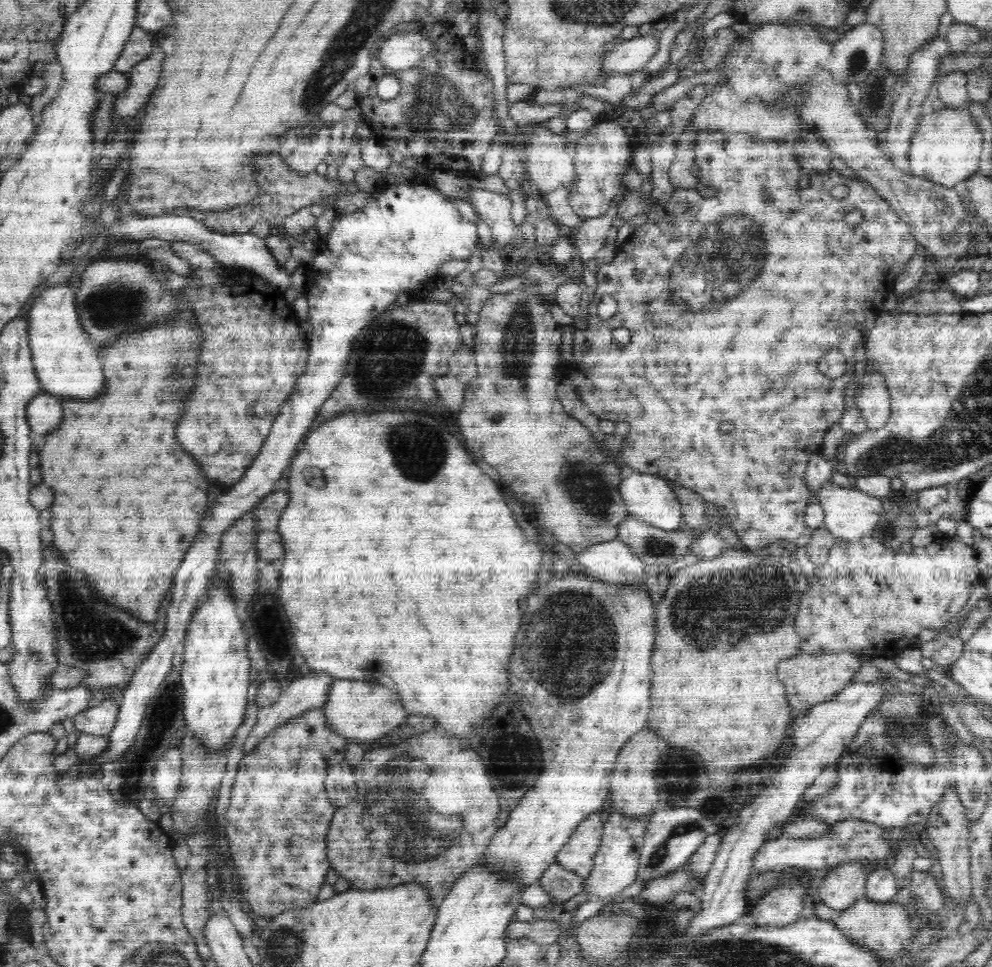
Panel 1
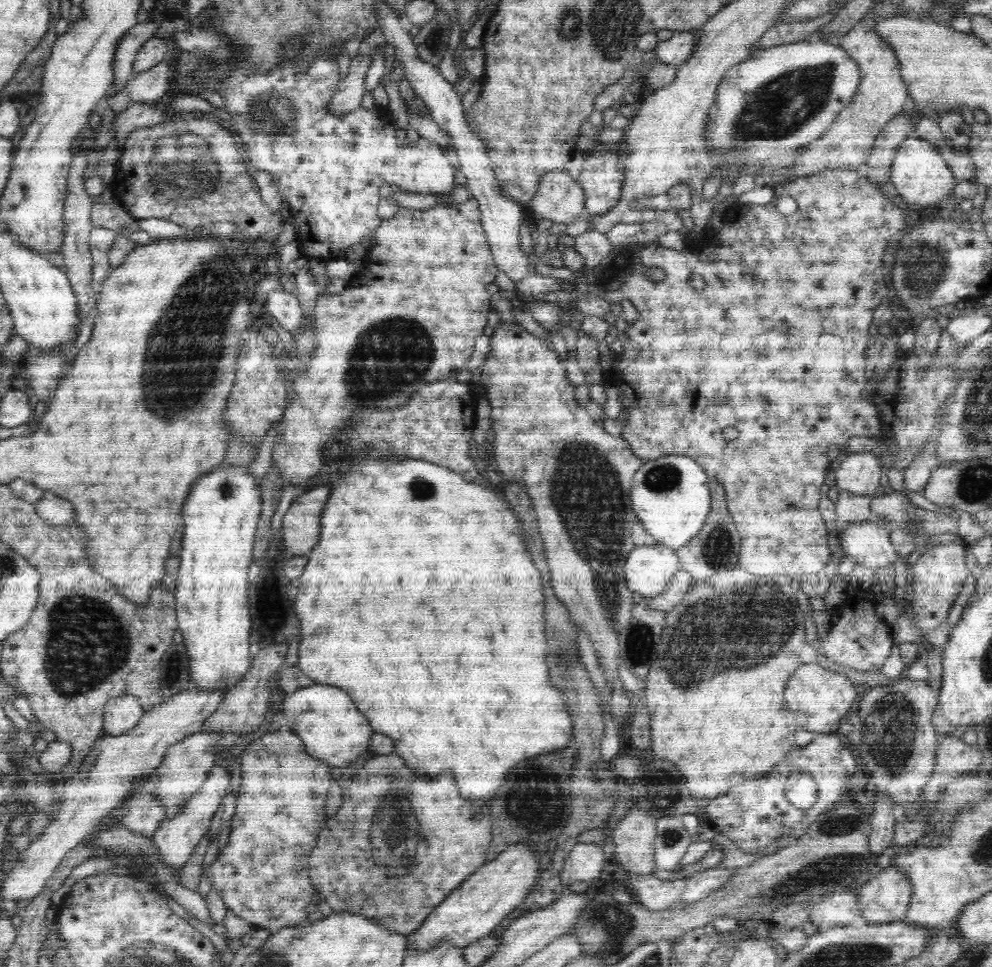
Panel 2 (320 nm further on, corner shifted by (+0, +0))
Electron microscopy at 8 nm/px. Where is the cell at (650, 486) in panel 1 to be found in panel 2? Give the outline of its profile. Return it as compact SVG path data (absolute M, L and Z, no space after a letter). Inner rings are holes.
M660 456L643 462L633 476L631 507L658 544L670 546L675 551L698 535L712 510L712 495L708 475L696 460L688 456Z

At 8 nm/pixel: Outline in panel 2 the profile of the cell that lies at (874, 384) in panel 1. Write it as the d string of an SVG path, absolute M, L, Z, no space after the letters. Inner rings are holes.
M856 452L841 459L840 467L829 473L828 480L839 489L858 496L874 496L880 486L882 468L871 452Z

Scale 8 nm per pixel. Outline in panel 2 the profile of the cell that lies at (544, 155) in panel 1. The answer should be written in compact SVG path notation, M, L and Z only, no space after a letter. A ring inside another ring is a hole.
M566 169L546 172L529 205L536 221L553 229L561 229L586 215L584 190Z

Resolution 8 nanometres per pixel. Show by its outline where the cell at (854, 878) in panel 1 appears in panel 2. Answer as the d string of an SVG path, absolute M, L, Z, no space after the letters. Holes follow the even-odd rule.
M836 892L813 901L809 921L820 930L832 926L848 926L861 914L856 895L850 892Z

